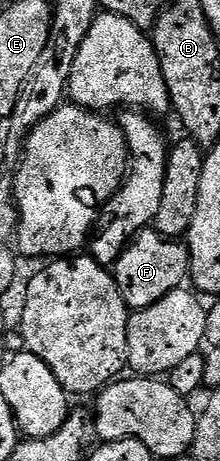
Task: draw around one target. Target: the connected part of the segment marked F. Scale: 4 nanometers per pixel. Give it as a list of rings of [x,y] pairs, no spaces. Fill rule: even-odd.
[[[148,227],[131,238],[123,254],[116,259],[113,272],[121,291],[121,299],[125,299],[128,310],[144,309],[180,288],[188,280],[191,251],[182,240],[163,237],[154,228]]]

